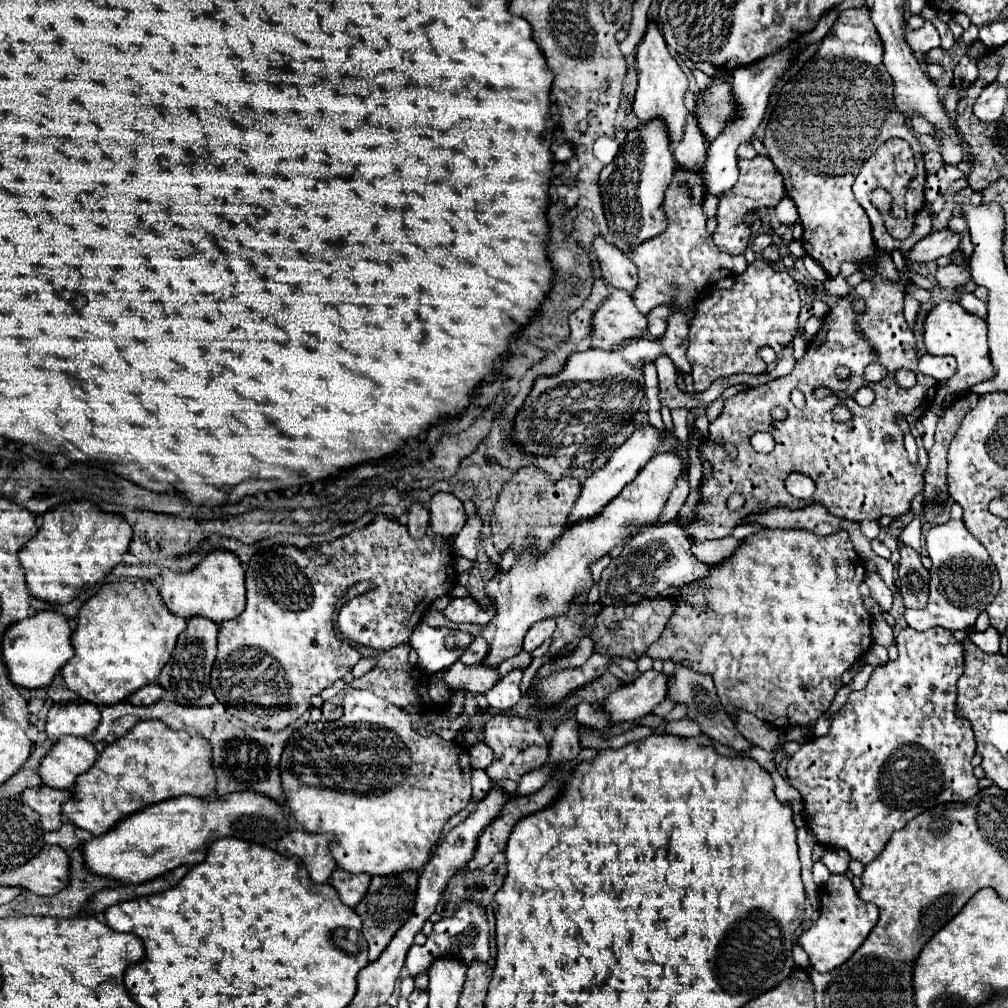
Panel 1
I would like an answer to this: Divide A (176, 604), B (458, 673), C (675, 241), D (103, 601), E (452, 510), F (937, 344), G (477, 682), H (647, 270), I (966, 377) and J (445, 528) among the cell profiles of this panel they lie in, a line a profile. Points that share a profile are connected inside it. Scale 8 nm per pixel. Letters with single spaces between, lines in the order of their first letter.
A
B G
C H
D
E J
F I

